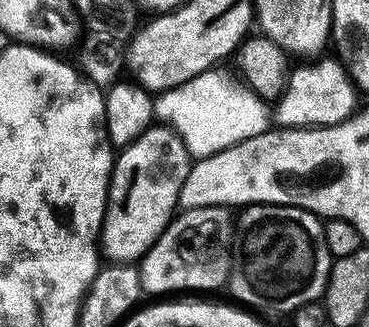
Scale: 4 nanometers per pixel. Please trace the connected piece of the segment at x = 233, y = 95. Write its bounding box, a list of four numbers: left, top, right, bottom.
[153,69,271,157]

